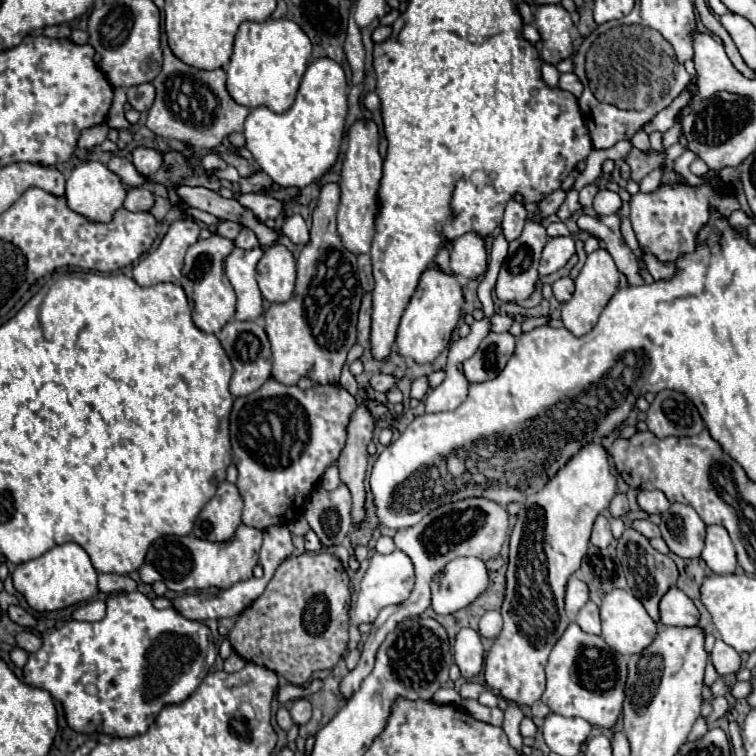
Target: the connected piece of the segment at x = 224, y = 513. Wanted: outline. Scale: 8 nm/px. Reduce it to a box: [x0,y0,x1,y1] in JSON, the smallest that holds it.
[193,480,243,542]

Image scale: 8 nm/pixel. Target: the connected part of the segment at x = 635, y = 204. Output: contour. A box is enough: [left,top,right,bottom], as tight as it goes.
[631,172,739,262]

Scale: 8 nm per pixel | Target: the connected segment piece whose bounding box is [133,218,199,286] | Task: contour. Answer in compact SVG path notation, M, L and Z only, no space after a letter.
M193 218L175 220L163 236L161 244L133 268L133 280L139 286L153 286L161 282L177 284L181 278L185 250L197 240L199 226Z

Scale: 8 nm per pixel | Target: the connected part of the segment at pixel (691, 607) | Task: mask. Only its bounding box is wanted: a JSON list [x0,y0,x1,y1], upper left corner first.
[659,588,699,628]

